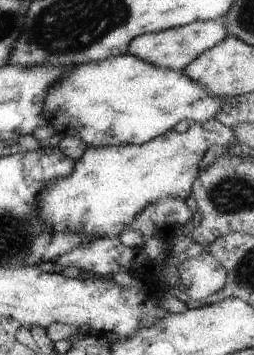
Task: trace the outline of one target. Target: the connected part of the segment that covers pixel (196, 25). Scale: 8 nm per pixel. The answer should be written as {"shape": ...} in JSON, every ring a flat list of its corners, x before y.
{"shape":[[194,21,190,24,169,28,157,33,146,33,136,37,127,47,127,53,144,62,168,70,181,71,200,53,211,49,227,37,224,25,214,21]]}

